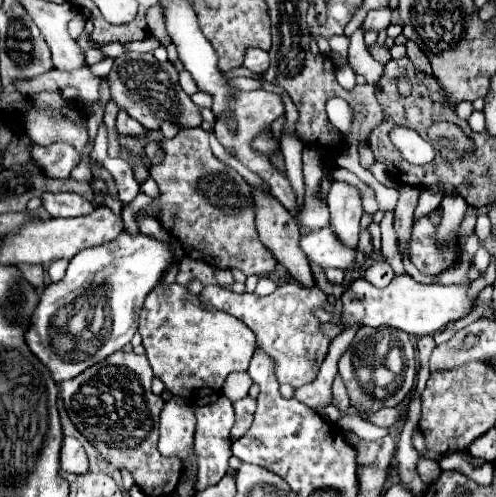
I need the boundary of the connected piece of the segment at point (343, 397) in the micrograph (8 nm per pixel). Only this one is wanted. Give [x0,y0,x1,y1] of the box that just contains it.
[333,376,349,410]

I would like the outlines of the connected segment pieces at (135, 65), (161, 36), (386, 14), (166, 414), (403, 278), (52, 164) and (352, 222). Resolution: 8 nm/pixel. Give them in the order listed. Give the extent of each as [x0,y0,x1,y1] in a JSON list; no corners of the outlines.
[[109,52,201,130],[147,6,171,42],[361,8,391,32],[159,396,195,472],[341,274,473,336],[33,144,81,178],[327,182,363,248]]

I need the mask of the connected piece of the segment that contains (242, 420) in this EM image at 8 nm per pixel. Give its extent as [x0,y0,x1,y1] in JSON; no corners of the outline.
[231,396,255,438]

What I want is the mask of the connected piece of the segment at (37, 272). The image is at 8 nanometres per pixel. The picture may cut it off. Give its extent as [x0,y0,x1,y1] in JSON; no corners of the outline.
[18,263,44,290]

